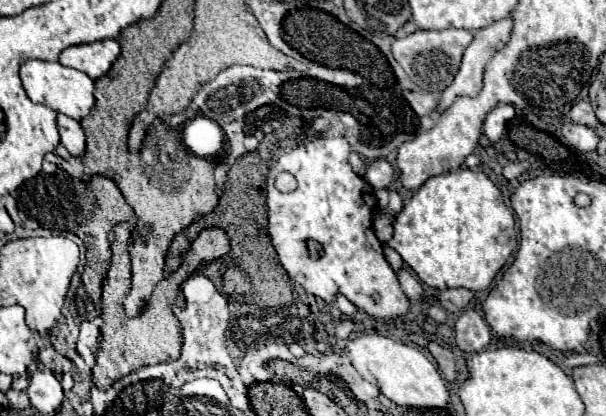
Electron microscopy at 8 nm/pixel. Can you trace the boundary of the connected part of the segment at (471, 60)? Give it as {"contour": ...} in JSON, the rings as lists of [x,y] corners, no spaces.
{"contour":[[[502,18],[488,28],[480,28],[474,34],[472,44],[466,48],[460,70],[454,82],[442,92],[440,104],[436,108],[442,114],[458,96],[478,96],[482,90],[482,74],[486,62],[508,42],[512,30],[512,18]]]}

